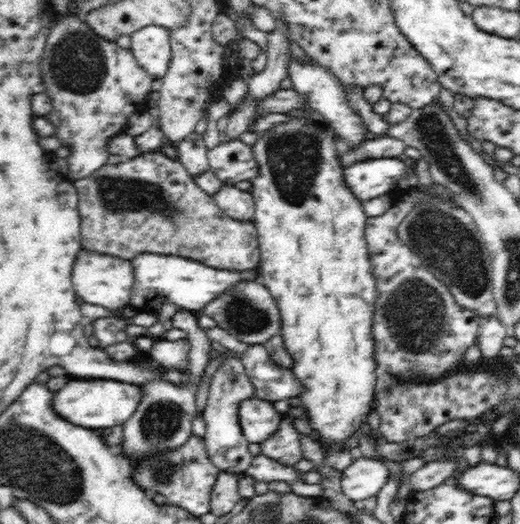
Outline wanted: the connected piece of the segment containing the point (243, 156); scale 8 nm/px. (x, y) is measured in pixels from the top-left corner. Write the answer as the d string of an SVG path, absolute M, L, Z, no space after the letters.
M243 141L224 142L207 150L210 170L221 179L225 185L234 185L241 180L251 181L257 176L259 163L253 155L251 145Z

